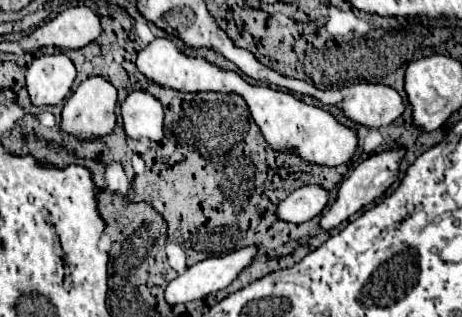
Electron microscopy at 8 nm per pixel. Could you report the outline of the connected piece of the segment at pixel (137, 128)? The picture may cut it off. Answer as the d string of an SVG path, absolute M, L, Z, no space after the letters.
M133 90L125 98L121 104L121 118L131 138L149 138L155 142L163 138L163 104L145 90Z

